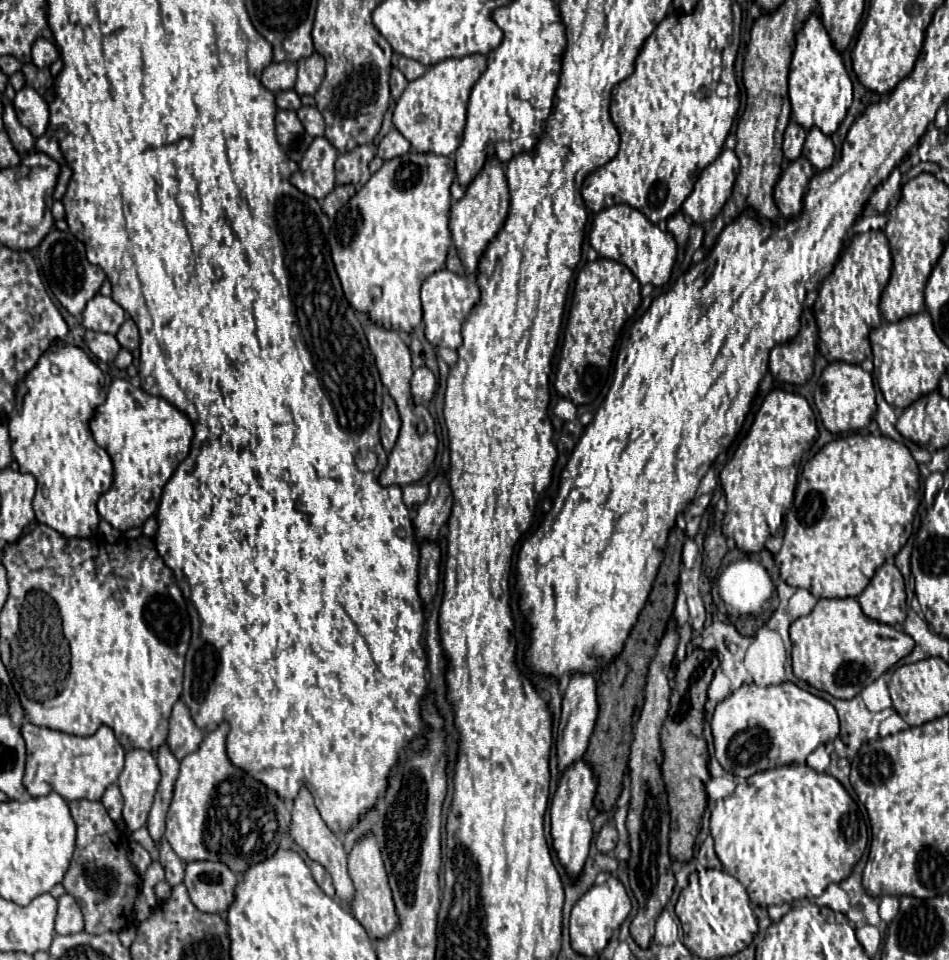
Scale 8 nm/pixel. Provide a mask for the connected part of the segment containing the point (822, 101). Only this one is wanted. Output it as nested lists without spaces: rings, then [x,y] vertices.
[[[809,14],[803,28],[795,36],[795,50],[789,68],[789,100],[795,122],[803,128],[817,126],[823,134],[833,134],[853,102],[851,90],[851,76],[845,70],[841,52],[835,48],[819,14]]]

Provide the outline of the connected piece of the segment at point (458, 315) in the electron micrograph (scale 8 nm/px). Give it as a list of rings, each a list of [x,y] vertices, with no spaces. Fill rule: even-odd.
[[[439,270],[431,274],[421,288],[421,302],[423,302],[423,324],[427,340],[437,348],[451,348],[457,350],[461,346],[461,326],[469,316],[471,308],[479,300],[479,288],[473,276],[459,276],[451,270]]]

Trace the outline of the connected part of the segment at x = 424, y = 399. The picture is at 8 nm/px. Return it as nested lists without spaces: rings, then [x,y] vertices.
[[[427,366],[417,368],[415,374],[413,374],[413,378],[411,378],[413,402],[415,404],[427,404],[433,398],[433,394],[435,394],[435,386],[437,386],[435,374]]]

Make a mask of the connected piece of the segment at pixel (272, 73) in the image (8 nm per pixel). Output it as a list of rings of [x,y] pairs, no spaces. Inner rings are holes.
[[[271,62],[261,76],[261,84],[271,92],[291,90],[297,80],[297,64],[295,62]]]

